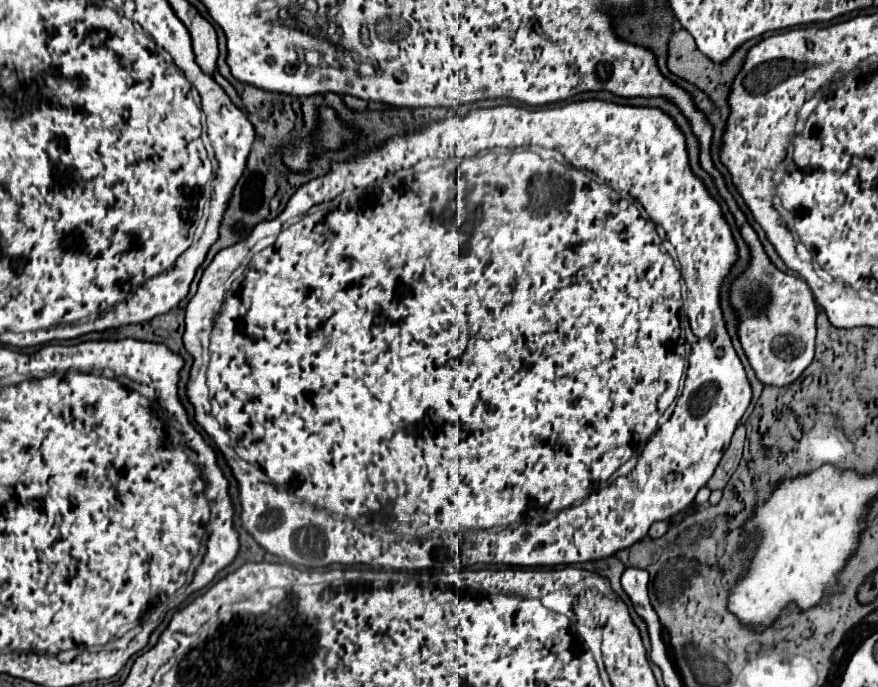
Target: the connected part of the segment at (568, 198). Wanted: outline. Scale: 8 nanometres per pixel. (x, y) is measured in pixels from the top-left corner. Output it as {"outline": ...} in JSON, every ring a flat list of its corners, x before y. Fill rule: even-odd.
{"outline":[[592,98,546,108,531,109,523,105,508,104,494,108,478,108,468,112,464,118,456,116,458,115,449,110,444,120,420,126,416,130,408,130,404,134,396,134,384,140,380,146,366,150,350,160,332,162,330,172,302,184,292,194,282,214,274,220,264,220,256,224,256,228,240,242,226,250,220,250,210,262,210,266,204,270,196,296,186,306,184,348,194,358,194,364,190,368,190,380,186,384,186,394,194,406,194,420,206,430,212,440,226,440,226,444,220,446,220,452,238,482,242,506,240,516,244,530,260,546,264,536,264,550,284,558,292,566,313,569,333,564,346,567,361,564,382,570,412,573,431,568,466,568,478,562,506,566,558,566,608,558,618,550,642,540,654,522,670,520,674,514,684,512,694,502,696,492,712,478,740,418,744,416,752,400,750,382,732,346,732,338,726,330,720,308,720,288,734,264,738,262,738,246,720,204,710,196,704,182,692,172,686,150,686,136,670,114,654,106,624,106],[618,192,628,192,630,196,634,196,644,206,648,216,666,230,666,238,676,248,680,269,666,252,652,220,642,216,642,212,634,204,626,202],[296,216,302,216,302,220,280,232,280,228],[683,303,689,326,698,342,692,346,692,354,688,358,688,372,682,394,676,398,686,362,682,334,684,324,680,320],[674,400,676,408,670,420,656,430,660,416],[640,444,646,445,632,472,616,478,610,484,608,480,612,478,612,474,634,456]]}

